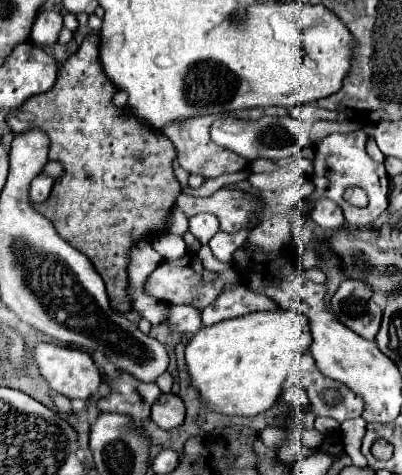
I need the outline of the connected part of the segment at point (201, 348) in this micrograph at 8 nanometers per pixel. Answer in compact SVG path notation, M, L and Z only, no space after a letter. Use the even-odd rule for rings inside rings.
M279 308L251 312L239 318L217 322L213 326L203 326L185 348L187 370L193 386L199 390L209 408L229 416L257 416L275 404L293 360L301 354L307 354L311 342L313 336L309 330L309 320L303 314Z

